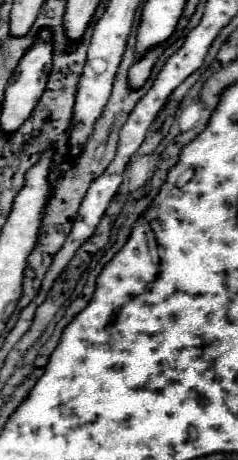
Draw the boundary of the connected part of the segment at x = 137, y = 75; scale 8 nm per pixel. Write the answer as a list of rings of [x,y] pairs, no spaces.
[[[148,52],[142,60],[138,60],[130,68],[130,72],[128,72],[128,86],[132,90],[138,90],[138,88],[142,88],[146,84],[146,80],[150,78],[150,72],[152,72],[152,68],[154,68],[154,64],[156,64],[158,58],[160,56],[152,56],[152,52]]]

